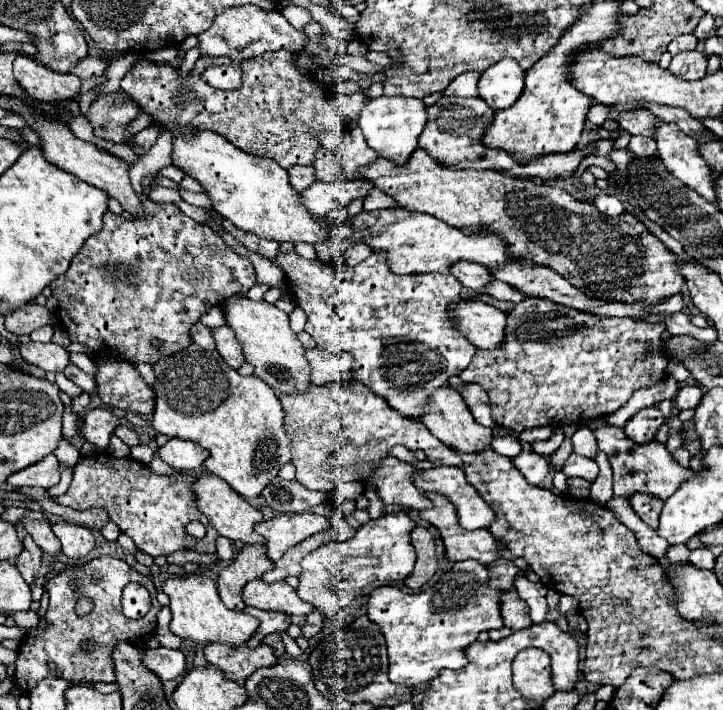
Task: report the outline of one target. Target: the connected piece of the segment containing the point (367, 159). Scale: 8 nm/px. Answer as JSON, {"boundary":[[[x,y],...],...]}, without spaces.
{"boundary":[[[358,128],[346,130],[342,144],[336,148],[336,158],[342,164],[342,170],[348,178],[362,178],[362,174],[358,172],[358,166],[370,164],[372,160],[376,160],[378,156],[374,154],[374,150],[366,144],[362,132]]]}

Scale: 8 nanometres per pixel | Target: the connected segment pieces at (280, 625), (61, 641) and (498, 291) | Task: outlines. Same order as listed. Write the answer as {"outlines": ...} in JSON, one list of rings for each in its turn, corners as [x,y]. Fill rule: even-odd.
{"outlines":[[[[246,608],[248,614],[260,618],[260,626],[258,630],[252,634],[252,638],[246,642],[250,648],[252,646],[258,646],[262,642],[262,638],[266,634],[272,634],[272,632],[284,632],[292,622],[290,622],[290,616],[288,614],[282,614],[282,612],[270,612],[270,610],[258,610],[258,608]]],[[[100,556],[90,560],[88,564],[72,564],[60,574],[56,574],[48,582],[50,592],[50,606],[46,610],[46,628],[40,630],[36,636],[24,636],[18,648],[18,660],[16,660],[16,672],[14,672],[14,686],[26,694],[26,690],[32,690],[40,680],[48,676],[60,676],[72,684],[94,684],[94,682],[114,682],[114,660],[112,652],[118,646],[118,642],[132,642],[136,630],[136,644],[146,644],[150,636],[154,636],[156,630],[156,614],[162,608],[156,600],[156,588],[148,576],[138,574],[132,566],[128,566],[124,560],[112,558],[112,556]],[[70,578],[80,580],[80,590],[74,592],[70,588]],[[128,582],[142,584],[150,596],[152,596],[152,608],[144,618],[132,620],[126,618],[122,612],[122,588]],[[80,598],[90,598],[94,602],[94,608],[90,614],[78,616],[74,612],[74,606]],[[48,662],[54,662],[58,666],[58,672],[50,672],[46,668]]],[[[496,280],[494,286],[486,286],[486,294],[494,296],[496,300],[508,300],[514,304],[518,304],[518,302],[522,302],[522,298],[526,298],[524,294],[518,294],[518,290],[514,290],[512,286],[508,286],[506,282],[500,282],[500,280]]]]}

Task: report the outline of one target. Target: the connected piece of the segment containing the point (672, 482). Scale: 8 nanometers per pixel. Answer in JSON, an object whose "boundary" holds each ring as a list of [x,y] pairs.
{"boundary":[[[600,418],[598,422],[590,422],[590,428],[598,440],[598,448],[608,456],[610,466],[614,470],[614,494],[616,496],[628,498],[630,494],[646,492],[646,494],[666,500],[670,494],[676,492],[678,486],[682,486],[686,480],[696,476],[694,470],[682,468],[666,450],[666,446],[656,440],[648,444],[636,444],[624,434],[622,428],[610,426],[604,418]]]}

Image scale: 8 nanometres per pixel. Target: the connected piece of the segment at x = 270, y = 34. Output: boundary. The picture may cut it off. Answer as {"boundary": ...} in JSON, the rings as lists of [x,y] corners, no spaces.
{"boundary":[[[240,6],[222,12],[222,16],[214,18],[212,26],[198,36],[198,48],[202,56],[228,56],[234,62],[242,62],[274,50],[288,50],[292,54],[298,54],[304,50],[306,44],[308,36],[304,32],[298,32],[278,10],[266,12],[258,10],[256,6]]]}

